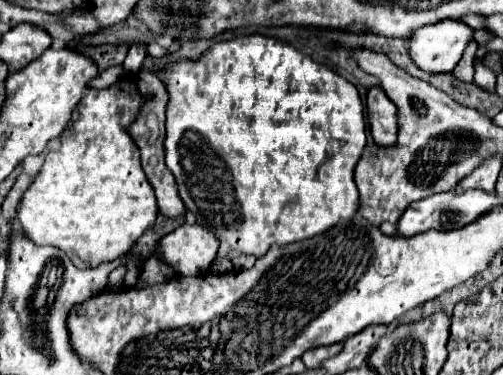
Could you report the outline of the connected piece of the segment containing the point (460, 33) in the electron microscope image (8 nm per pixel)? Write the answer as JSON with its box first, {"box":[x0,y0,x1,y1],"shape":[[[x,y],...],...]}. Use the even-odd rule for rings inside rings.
{"box":[409,19,473,73],"shape":[[[445,19],[415,29],[409,37],[409,55],[425,73],[451,73],[463,55],[473,29],[457,19]]]}

